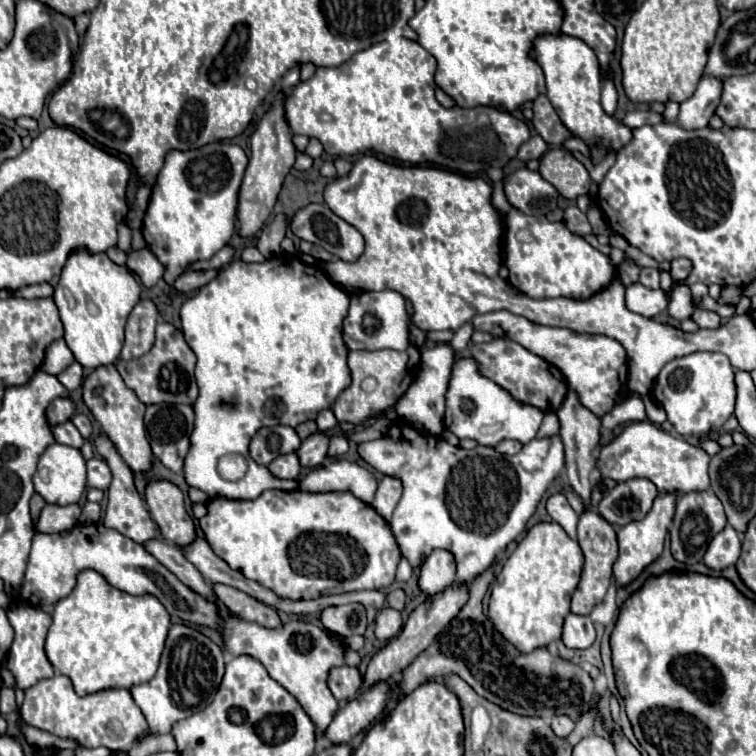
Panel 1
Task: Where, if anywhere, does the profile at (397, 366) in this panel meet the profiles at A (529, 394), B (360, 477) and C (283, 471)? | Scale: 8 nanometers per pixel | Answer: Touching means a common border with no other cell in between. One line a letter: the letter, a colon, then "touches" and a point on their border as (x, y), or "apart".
A: apart
B: apart
C: apart

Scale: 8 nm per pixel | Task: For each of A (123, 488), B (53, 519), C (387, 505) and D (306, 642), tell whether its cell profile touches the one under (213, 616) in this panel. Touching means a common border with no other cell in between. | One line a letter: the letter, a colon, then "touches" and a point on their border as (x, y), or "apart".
A: touches (120, 533)
B: touches (57, 531)
C: apart
D: touches (222, 618)

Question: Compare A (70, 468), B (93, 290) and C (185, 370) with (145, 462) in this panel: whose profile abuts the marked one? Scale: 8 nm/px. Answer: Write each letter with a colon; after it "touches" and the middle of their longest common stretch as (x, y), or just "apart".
A: apart
B: touches (100, 366)
C: touches (127, 386)

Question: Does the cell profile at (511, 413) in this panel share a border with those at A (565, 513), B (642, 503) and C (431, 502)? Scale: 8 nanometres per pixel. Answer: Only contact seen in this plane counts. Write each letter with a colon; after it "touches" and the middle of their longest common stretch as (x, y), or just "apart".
A: apart
B: apart
C: touches (486, 446)

